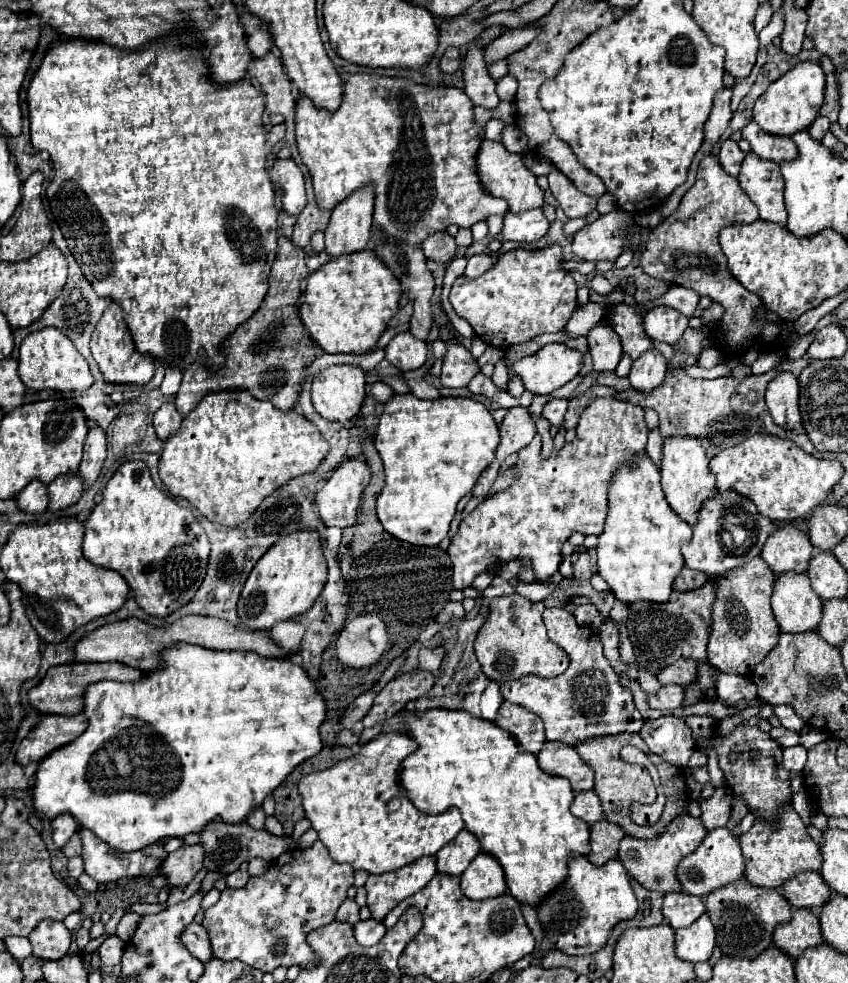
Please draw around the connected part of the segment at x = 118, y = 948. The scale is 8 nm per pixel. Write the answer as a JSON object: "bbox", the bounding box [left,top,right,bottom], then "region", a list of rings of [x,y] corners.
{"bbox":[98,937,124,965],"region":[[[108,937],[98,949],[102,965],[118,965],[122,959],[122,949],[124,949],[124,943],[118,937]]]}

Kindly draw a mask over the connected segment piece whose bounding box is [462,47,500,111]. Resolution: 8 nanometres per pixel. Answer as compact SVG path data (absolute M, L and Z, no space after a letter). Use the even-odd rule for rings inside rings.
M474 47L466 53L466 61L464 61L464 93L480 107L484 109L496 109L500 99L496 95L496 81L488 75L486 63L482 59L484 51Z

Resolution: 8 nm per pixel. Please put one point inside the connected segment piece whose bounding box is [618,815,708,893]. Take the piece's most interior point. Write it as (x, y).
(653, 864)

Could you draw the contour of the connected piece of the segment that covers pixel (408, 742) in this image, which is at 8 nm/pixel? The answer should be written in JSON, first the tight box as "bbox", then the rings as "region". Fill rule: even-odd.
{"bbox":[298,733,464,875],"region":[[[382,733],[374,741],[360,747],[360,751],[336,763],[334,767],[318,773],[304,775],[298,783],[298,791],[302,795],[302,805],[306,809],[306,817],[318,833],[318,839],[328,847],[330,857],[338,863],[350,863],[356,871],[364,869],[374,875],[382,875],[388,871],[396,871],[424,855],[436,855],[446,843],[450,843],[462,829],[464,821],[458,809],[448,809],[438,817],[420,813],[404,789],[400,787],[400,763],[418,749],[418,743],[408,733]]]}

